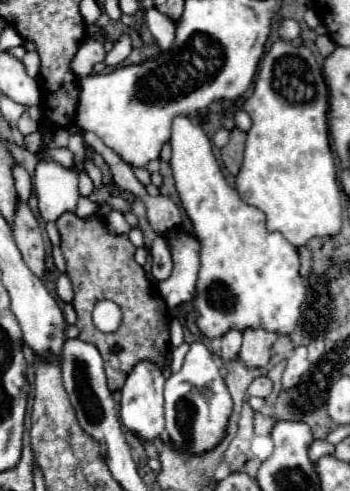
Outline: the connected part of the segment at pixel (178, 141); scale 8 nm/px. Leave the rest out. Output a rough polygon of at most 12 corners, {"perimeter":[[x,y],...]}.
{"perimeter":[[199,122],[169,164],[201,242],[199,330],[289,334],[297,248],[237,196]]}

